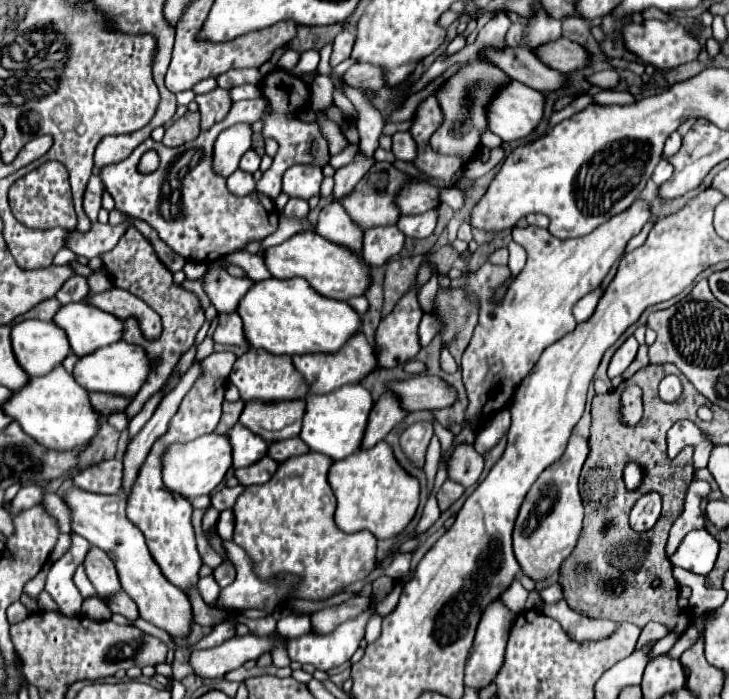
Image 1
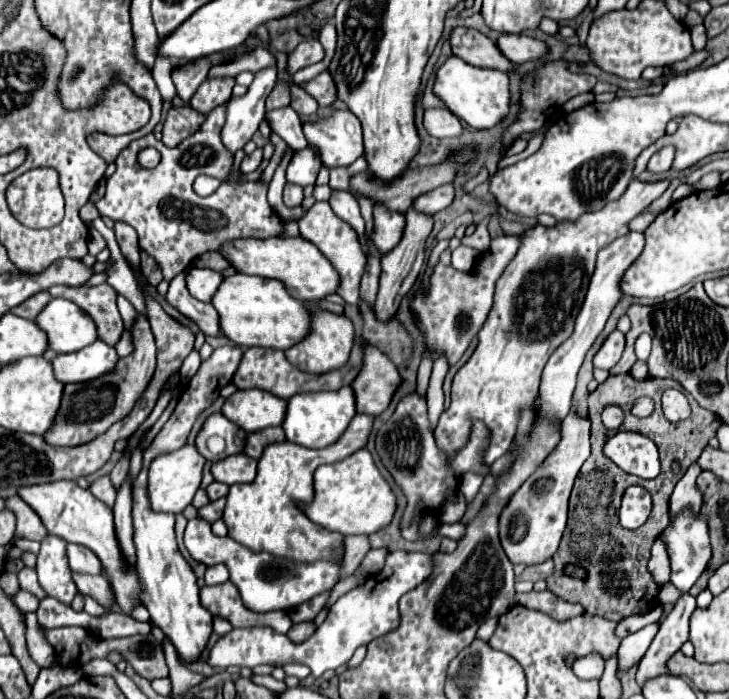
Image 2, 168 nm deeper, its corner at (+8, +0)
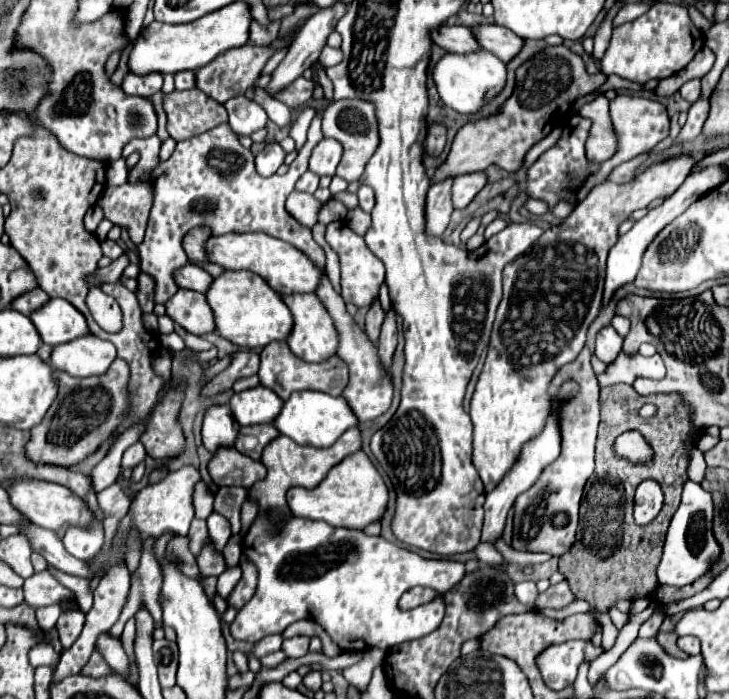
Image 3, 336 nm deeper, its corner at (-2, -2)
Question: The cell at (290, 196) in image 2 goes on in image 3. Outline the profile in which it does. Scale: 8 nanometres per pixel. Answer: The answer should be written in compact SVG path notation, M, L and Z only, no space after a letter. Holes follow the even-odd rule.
M306 171L300 179L298 179L298 183L296 183L296 189L298 191L308 191L308 193L314 193L316 189L318 189L318 175L316 173L312 173L312 171Z

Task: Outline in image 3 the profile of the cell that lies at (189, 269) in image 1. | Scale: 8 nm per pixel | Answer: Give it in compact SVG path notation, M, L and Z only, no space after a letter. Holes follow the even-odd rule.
M178 289L172 299L166 303L166 315L184 327L188 333L204 335L214 331L214 315L210 313L210 307L204 299L204 293L190 291L190 289Z

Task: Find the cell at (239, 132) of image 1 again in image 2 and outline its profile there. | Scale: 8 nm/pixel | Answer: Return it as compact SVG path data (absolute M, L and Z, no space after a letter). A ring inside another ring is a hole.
M268 67L256 73L248 93L232 97L228 101L226 125L222 127L222 143L230 153L242 149L258 131L260 121L266 115L264 101L276 83L276 67Z

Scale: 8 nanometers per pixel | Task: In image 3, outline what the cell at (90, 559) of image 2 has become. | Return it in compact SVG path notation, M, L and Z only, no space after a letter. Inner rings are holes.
M100 521L92 523L90 527L70 527L62 537L66 551L82 561L92 559L104 543L104 527Z

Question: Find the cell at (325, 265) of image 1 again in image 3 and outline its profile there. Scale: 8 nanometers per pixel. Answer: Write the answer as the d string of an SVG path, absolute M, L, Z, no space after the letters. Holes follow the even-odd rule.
M226 233L218 237L208 237L204 243L208 261L224 267L224 269L246 269L262 279L278 291L280 295L290 295L290 293L312 293L314 287L318 285L318 275L320 271L312 265L310 259L296 247L288 245L286 241L274 239L264 233Z

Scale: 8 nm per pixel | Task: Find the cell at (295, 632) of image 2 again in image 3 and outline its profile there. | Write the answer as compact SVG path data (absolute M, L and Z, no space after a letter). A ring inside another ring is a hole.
M290 637L290 639L284 639L282 651L288 657L302 657L308 653L308 643L310 643L310 637Z

